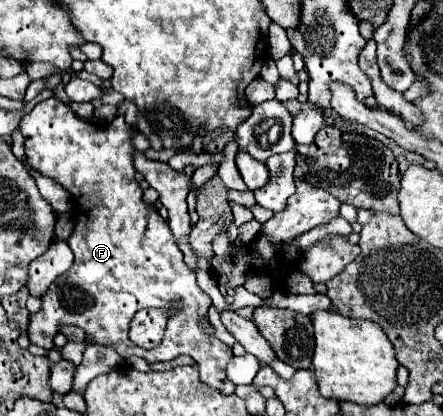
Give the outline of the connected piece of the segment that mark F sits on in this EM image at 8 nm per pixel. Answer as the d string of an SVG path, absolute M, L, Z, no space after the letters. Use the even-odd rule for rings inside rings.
M49 97L33 107L33 111L21 121L19 131L25 137L25 153L29 163L39 173L61 183L73 195L79 207L75 229L71 237L67 239L69 247L75 253L75 263L65 275L57 277L57 281L49 285L49 289L41 297L43 301L41 309L29 317L29 329L27 329L29 341L33 345L53 349L55 343L47 339L53 339L63 325L77 325L85 329L85 333L95 343L113 347L123 359L137 355L145 359L147 363L155 363L155 361L169 361L179 355L189 355L199 365L203 383L207 383L209 387L225 395L231 395L235 391L235 385L225 375L225 365L233 357L231 347L227 347L217 337L207 333L207 329L201 325L207 321L211 297L199 289L195 271L189 269L187 263L183 261L183 253L175 245L173 235L169 233L167 221L153 207L147 207L143 203L143 189L135 181L135 165L133 165L135 147L131 143L135 127L125 123L121 115L115 117L111 123L81 121L71 111L71 107L63 105L55 97ZM143 307L163 307L169 311L165 337L151 351L137 347L133 341L129 341L129 335L127 335L133 315Z

